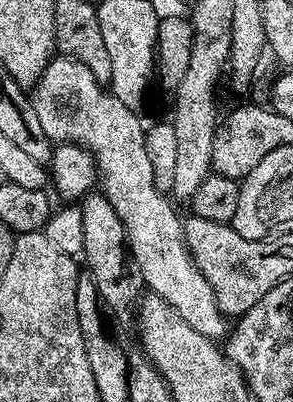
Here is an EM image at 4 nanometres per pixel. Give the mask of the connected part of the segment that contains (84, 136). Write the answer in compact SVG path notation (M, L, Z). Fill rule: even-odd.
M62 54L56 55L47 63L41 78L30 89L29 95L33 110L37 110L41 130L45 130L45 134L52 142L79 144L95 159L101 190L122 222L128 253L132 263L138 265L144 285L154 295L165 298L177 310L177 314L193 327L193 330L214 341L224 339L229 330L228 319L217 306L212 286L201 274L200 268L191 260L191 254L183 240L182 221L180 216L175 214L171 206L172 201L156 187L153 168L147 154L146 129L144 124L141 124L136 109L126 106L104 85L96 82L91 71L80 60L73 60L70 56Z

